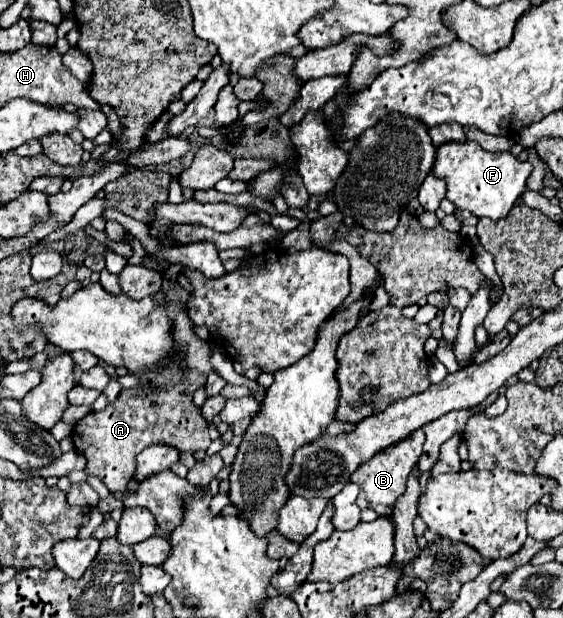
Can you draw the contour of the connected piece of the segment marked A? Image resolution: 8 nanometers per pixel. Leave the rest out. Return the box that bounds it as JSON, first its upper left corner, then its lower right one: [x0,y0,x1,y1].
[71,292,211,494]

